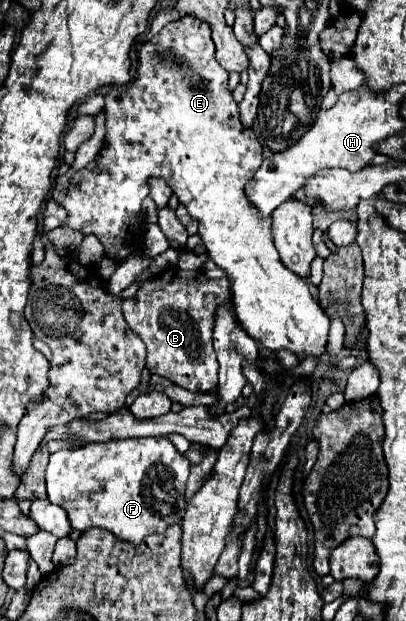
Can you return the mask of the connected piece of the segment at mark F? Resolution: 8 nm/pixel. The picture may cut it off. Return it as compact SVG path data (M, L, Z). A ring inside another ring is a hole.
M167 437L113 439L105 443L87 443L77 449L61 449L51 455L47 465L47 499L63 507L75 529L85 531L101 527L115 537L139 543L143 537L165 531L169 523L179 523L185 513L185 485L191 463L175 449Z

